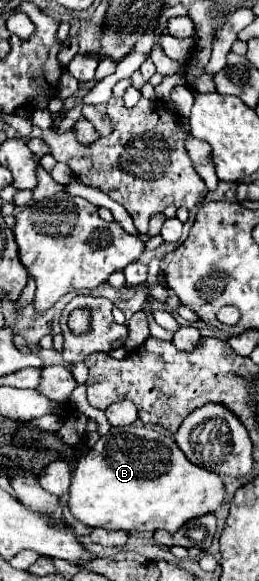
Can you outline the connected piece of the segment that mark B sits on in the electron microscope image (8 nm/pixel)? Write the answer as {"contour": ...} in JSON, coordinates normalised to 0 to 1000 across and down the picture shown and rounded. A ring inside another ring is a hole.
{"contour":[[[510,730],[486,737],[432,733],[417,747],[386,750],[386,757],[301,788],[293,806],[278,809],[263,850],[263,878],[301,898],[347,909],[494,916],[571,916],[618,909],[680,916],[710,898],[826,881],[865,864],[865,836],[842,816],[749,802],[656,747],[618,747],[564,733],[525,737]]]}

